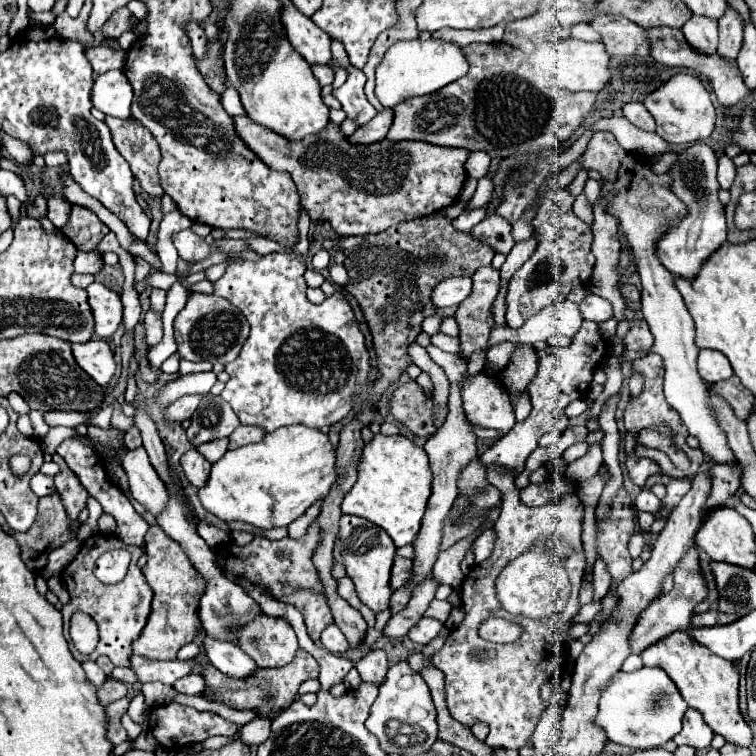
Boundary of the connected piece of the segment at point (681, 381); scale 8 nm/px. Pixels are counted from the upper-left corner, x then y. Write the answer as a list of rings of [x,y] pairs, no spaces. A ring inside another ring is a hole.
[[[595,132],[587,144],[587,150],[579,158],[583,170],[597,170],[601,174],[601,200],[607,204],[607,212],[619,220],[619,228],[625,236],[627,248],[633,252],[637,274],[641,278],[641,304],[643,318],[651,328],[655,344],[653,352],[661,354],[665,360],[665,398],[679,412],[683,424],[689,428],[689,434],[699,438],[699,446],[709,454],[717,464],[733,462],[735,456],[727,446],[727,440],[707,404],[707,390],[697,372],[697,354],[695,348],[695,328],[687,312],[687,306],[675,288],[673,276],[665,270],[661,260],[655,256],[655,244],[659,236],[687,212],[687,206],[671,192],[671,176],[655,174],[651,162],[645,158],[629,156],[627,150],[619,146],[611,132]]]

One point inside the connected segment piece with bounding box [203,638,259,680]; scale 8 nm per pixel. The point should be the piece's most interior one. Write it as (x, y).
(231, 660)

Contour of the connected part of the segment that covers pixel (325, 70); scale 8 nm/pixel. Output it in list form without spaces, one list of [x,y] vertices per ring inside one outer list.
[[[313,66],[313,76],[319,80],[321,86],[327,86],[327,84],[333,82],[331,66]]]

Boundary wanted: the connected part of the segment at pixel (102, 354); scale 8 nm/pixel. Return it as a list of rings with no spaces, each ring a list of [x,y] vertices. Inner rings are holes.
[[[95,338],[89,340],[87,344],[73,344],[73,356],[77,364],[103,388],[115,374],[113,352],[105,340]]]

